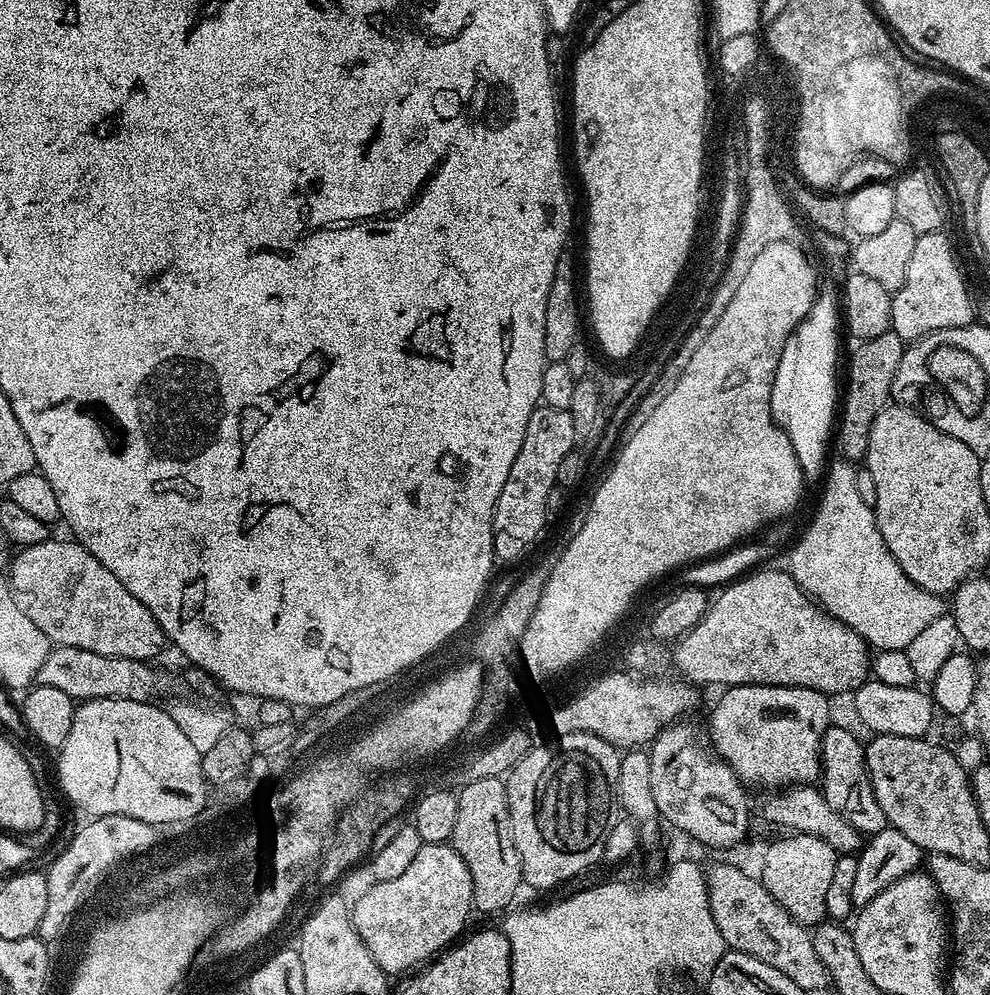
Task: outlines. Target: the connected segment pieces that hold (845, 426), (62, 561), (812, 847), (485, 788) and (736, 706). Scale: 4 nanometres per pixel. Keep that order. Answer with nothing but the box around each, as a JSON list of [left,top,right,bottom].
[[834,331,906,462],[6,538,166,662],[758,834,837,926],[450,776,522,913],[706,684,830,790]]

